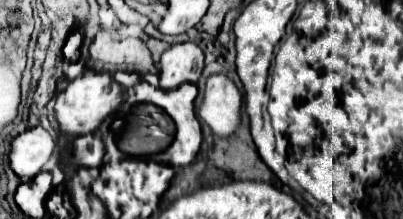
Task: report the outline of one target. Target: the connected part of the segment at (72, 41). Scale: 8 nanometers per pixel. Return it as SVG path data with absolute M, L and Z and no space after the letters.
M72 34L70 38L68 38L68 42L66 42L66 48L64 48L64 54L66 54L66 60L68 62L76 62L78 58L80 58L80 52L78 52L78 46L76 44L80 44L80 34Z

